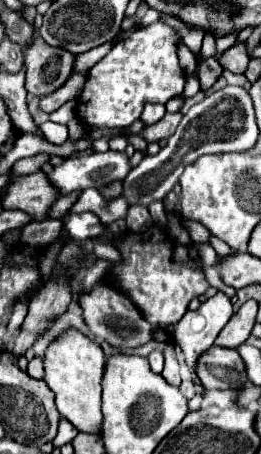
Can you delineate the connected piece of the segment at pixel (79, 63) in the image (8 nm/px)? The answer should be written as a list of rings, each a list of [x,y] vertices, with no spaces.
[[[107,43],[107,45],[101,45],[101,47],[97,47],[97,49],[91,49],[89,53],[77,55],[75,61],[73,61],[73,73],[81,73],[81,75],[89,73],[89,69],[91,69],[105,53],[111,51],[111,47],[113,47],[113,43]]]

